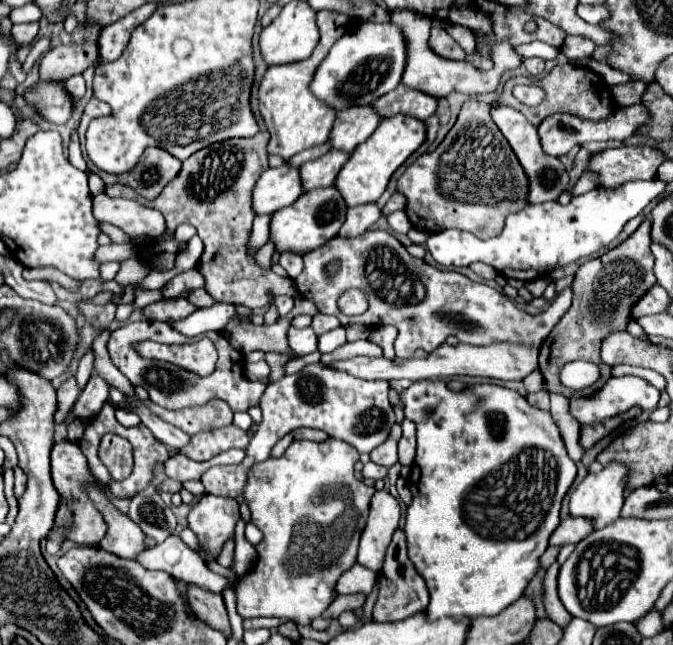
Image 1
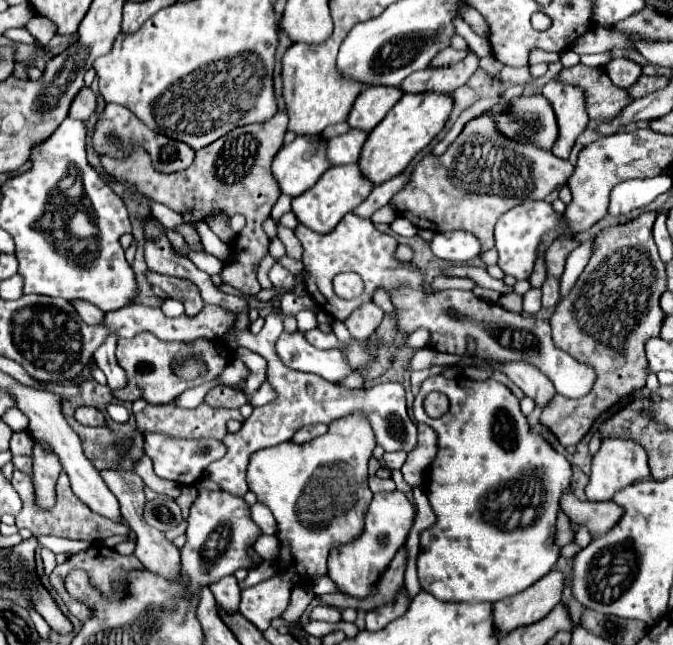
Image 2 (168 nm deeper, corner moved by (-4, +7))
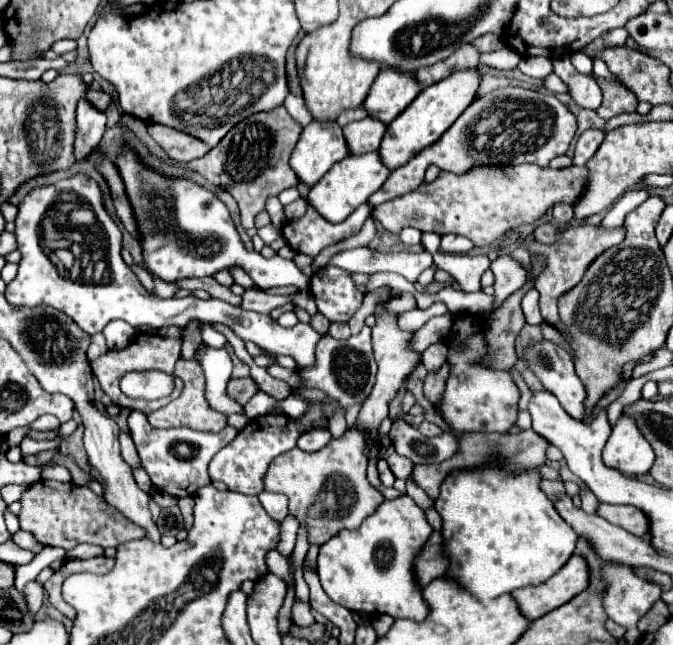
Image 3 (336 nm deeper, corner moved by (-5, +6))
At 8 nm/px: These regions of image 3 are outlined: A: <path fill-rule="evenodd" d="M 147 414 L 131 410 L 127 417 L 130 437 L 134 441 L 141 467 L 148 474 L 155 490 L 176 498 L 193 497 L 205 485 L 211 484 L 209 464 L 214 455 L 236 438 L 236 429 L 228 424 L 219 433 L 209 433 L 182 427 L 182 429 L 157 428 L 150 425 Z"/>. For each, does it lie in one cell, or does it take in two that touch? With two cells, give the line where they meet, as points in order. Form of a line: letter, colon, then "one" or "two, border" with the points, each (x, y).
A: one

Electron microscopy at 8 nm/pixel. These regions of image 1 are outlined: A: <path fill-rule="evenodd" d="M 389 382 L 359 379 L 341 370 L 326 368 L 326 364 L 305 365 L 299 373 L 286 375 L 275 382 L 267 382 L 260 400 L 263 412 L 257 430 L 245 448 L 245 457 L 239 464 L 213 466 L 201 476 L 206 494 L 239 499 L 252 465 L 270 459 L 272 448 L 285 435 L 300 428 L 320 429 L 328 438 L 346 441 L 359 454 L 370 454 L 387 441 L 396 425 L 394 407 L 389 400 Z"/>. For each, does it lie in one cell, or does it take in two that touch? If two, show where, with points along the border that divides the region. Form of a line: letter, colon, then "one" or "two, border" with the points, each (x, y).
A: one

